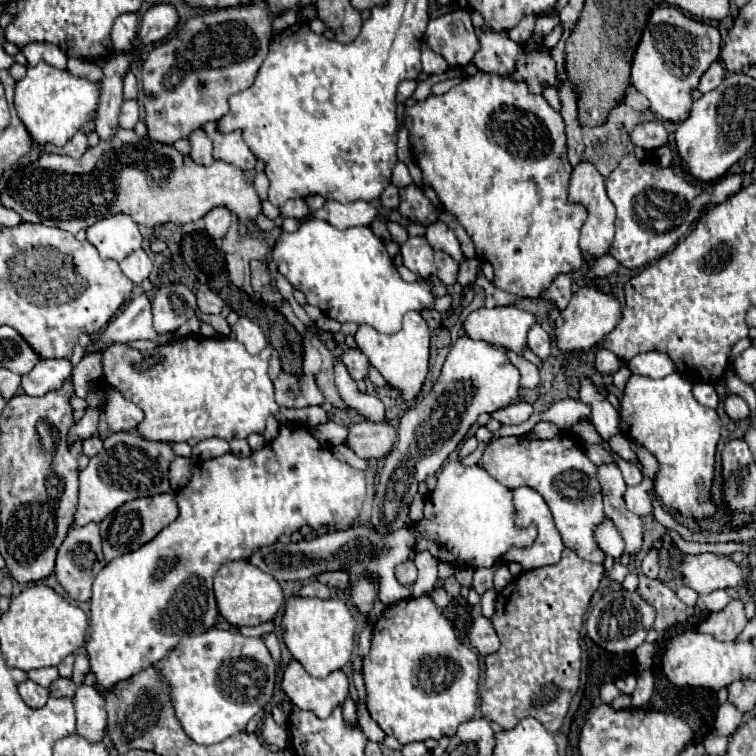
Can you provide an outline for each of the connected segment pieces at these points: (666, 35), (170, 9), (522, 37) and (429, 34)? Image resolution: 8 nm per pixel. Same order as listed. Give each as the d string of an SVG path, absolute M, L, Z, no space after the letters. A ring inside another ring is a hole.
M675 6L655 8L651 12L651 18L649 18L645 30L643 30L641 42L639 42L639 46L635 50L635 56L633 56L631 84L637 88L637 92L647 96L647 100L651 104L649 106L651 112L661 122L683 122L683 120L687 120L691 116L691 104L693 104L691 92L697 88L699 78L719 58L719 54L721 54L721 34L719 34L719 28L687 16L683 10L679 10ZM701 38L709 38L711 40L711 50L703 50L701 48Z
M153 4L141 18L139 38L141 42L159 42L169 32L175 30L179 22L179 12L171 4Z
M526 16L508 32L509 37L516 43L524 43L534 34L536 17Z
M455 10L431 20L423 40L451 66L467 66L479 50L479 38L467 10Z

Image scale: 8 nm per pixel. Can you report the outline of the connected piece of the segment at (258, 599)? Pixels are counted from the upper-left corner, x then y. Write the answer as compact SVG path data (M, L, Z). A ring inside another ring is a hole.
M233 560L223 564L215 576L215 598L217 598L219 614L229 624L259 626L267 620L273 620L273 616L283 604L283 590L271 574L259 570L249 560Z

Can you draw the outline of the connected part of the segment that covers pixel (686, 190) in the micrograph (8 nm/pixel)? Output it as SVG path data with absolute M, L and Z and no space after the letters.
M627 154L607 178L607 196L617 208L615 238L609 254L627 268L641 268L669 252L701 216L709 204L721 204L743 186L741 174L727 174L713 184L689 184L671 168L661 168L655 160L637 160Z

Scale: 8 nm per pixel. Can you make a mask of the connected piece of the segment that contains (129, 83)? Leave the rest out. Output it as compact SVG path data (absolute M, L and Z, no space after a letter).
M131 70L123 76L123 98L125 100L137 98L137 80L135 80L135 74Z

